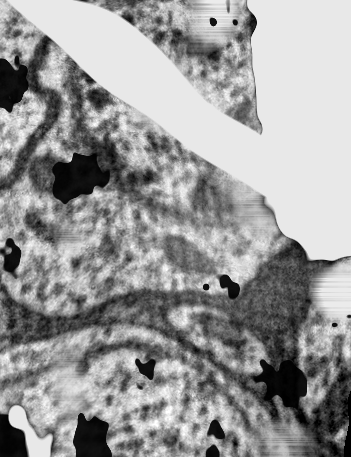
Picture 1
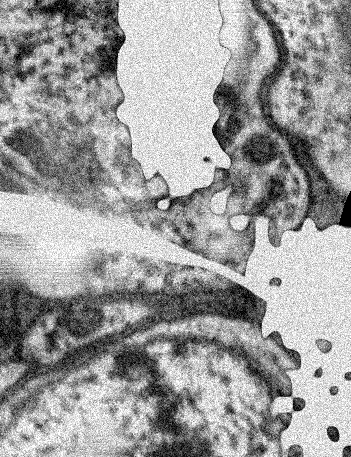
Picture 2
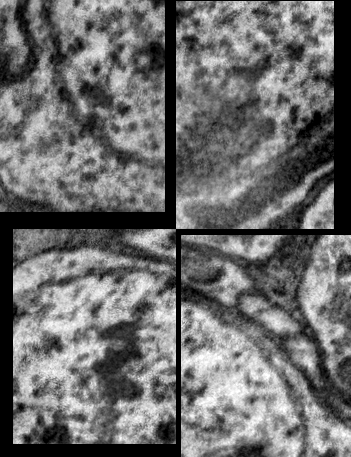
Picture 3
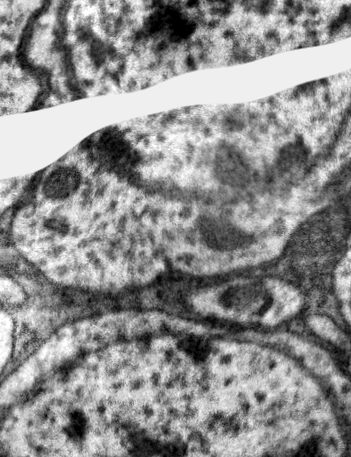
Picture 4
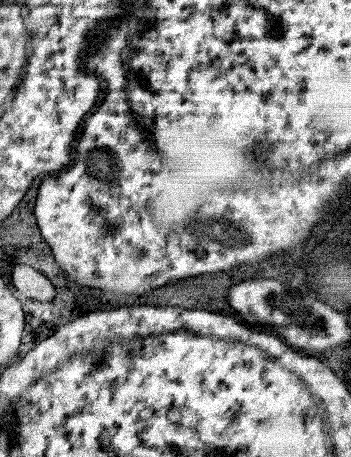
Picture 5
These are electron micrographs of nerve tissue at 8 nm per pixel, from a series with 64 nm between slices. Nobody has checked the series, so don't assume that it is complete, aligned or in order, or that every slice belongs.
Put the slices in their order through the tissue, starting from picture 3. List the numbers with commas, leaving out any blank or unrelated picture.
3, 2, 4, 1, 5

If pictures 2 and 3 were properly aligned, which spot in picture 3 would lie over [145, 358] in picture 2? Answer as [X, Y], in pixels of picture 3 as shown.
[151, 289]

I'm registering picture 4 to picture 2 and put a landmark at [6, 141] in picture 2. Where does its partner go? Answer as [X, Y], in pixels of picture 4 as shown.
[309, 153]

